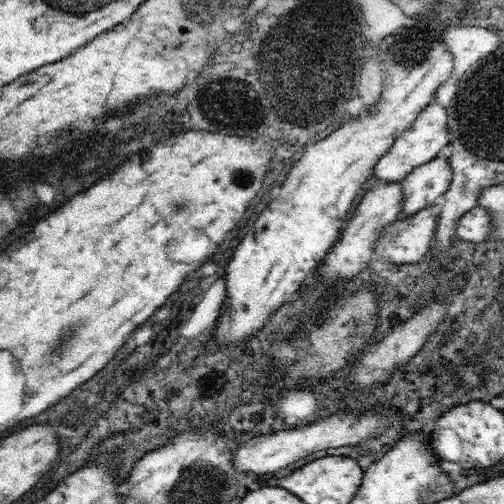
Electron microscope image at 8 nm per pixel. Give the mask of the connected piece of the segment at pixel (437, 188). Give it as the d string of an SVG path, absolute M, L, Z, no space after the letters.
M438 156L414 168L401 181L404 206L401 218L415 216L431 207L434 200L448 190L452 175L449 161Z

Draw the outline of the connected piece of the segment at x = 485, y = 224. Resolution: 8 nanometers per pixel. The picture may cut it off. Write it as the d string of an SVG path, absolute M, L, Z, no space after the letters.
M478 205L465 216L460 218L458 226L456 226L456 233L460 239L470 241L473 243L482 243L488 241L493 234L494 225L492 225L492 216L486 208L481 208Z

